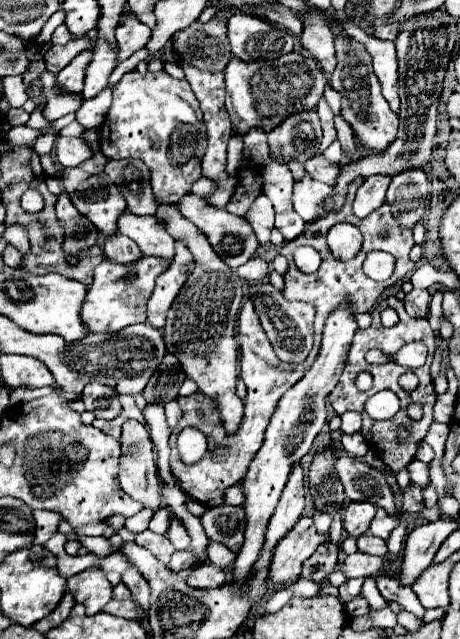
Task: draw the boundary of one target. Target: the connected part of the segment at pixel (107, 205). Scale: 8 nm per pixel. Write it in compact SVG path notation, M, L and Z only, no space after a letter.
M99 152L97 156L93 156L91 160L83 162L81 166L75 166L75 168L69 168L63 172L63 186L65 190L69 192L71 196L71 202L75 204L75 208L87 216L95 228L105 234L105 236L113 236L115 234L115 226L117 226L117 218L121 216L121 212L127 210L127 202L123 198L123 194L119 192L119 188L115 184L105 184L101 186L101 182L97 180L99 176L103 176L103 164L107 162L107 158Z

